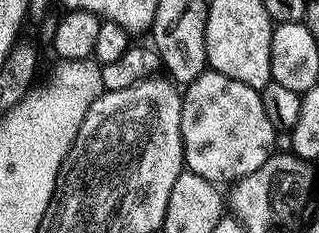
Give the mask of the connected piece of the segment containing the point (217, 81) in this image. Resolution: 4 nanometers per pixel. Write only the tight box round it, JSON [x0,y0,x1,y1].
[180,69,278,183]

